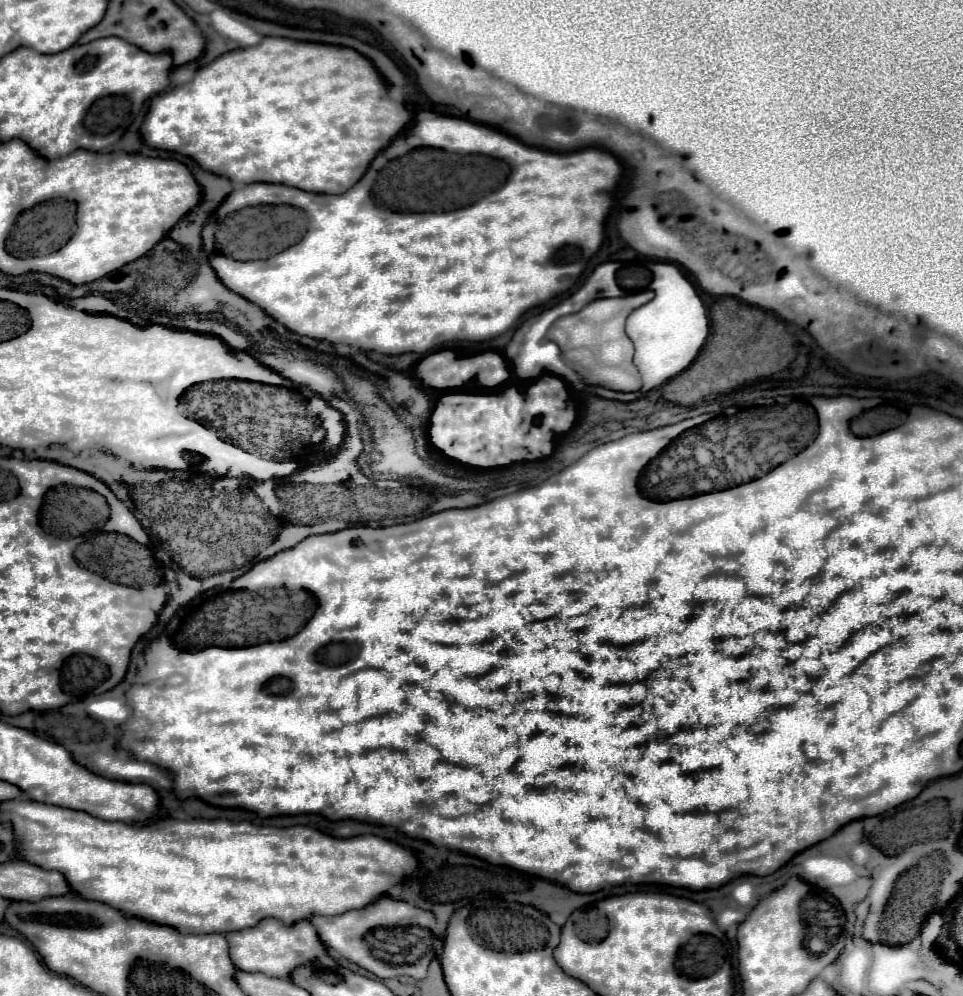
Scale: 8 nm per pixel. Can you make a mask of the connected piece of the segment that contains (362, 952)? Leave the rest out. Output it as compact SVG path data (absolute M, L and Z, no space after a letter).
M382 897L380 901L376 901L374 905L366 907L366 909L360 909L360 911L348 911L344 915L336 915L336 917L312 917L310 919L314 923L314 927L318 929L318 935L320 939L326 943L326 947L330 947L332 951L336 951L340 957L348 959L348 961L354 961L358 963L360 967L364 967L366 971L378 975L378 977L400 977L400 975L406 975L404 973L404 967L406 965L396 965L396 967L390 967L386 965L384 961L380 961L378 957L372 955L370 951L370 943L366 939L366 935L370 935L374 929L378 927L412 927L412 925L420 925L420 927L428 927L432 933L440 935L438 933L438 925L436 925L436 919L430 911L424 911L420 907L412 907L410 903L406 901L392 901L388 897Z

